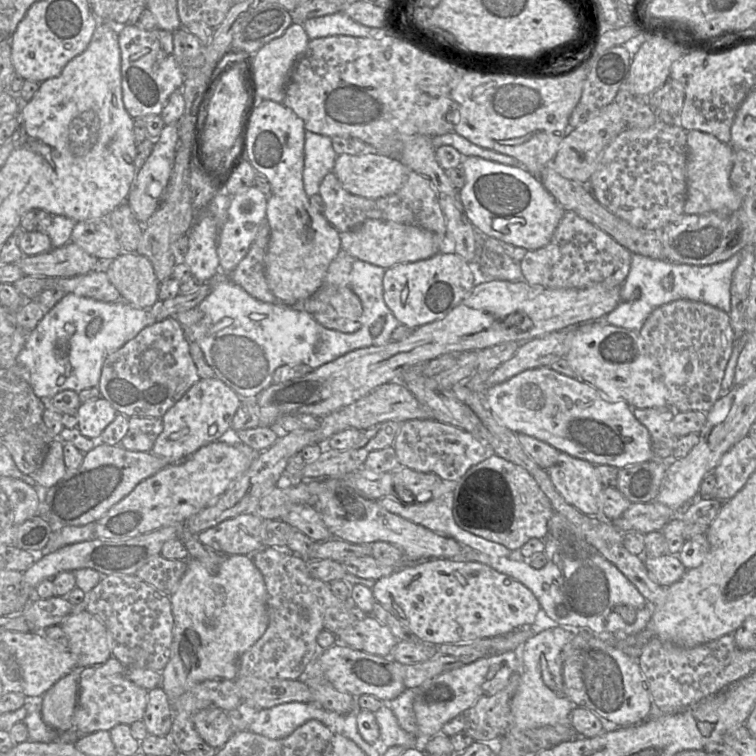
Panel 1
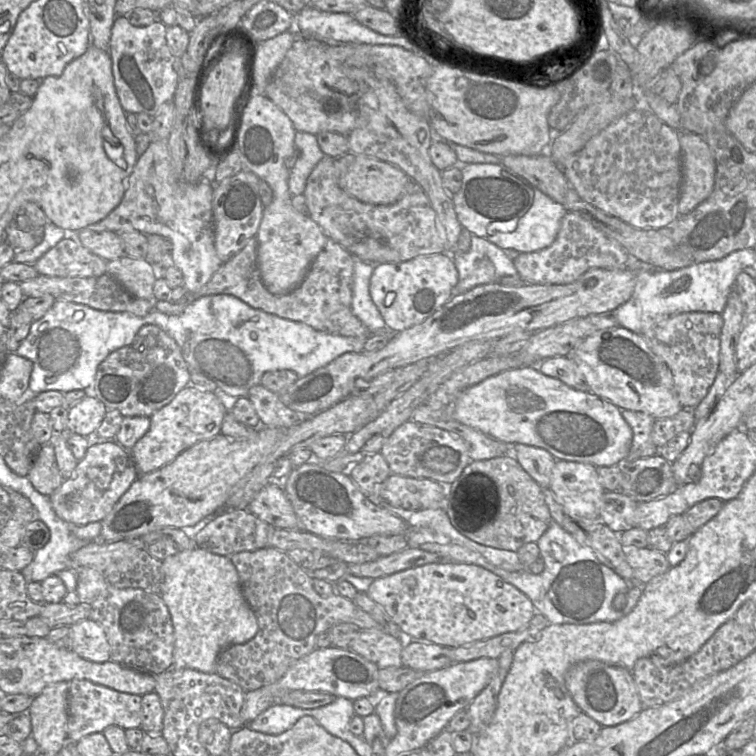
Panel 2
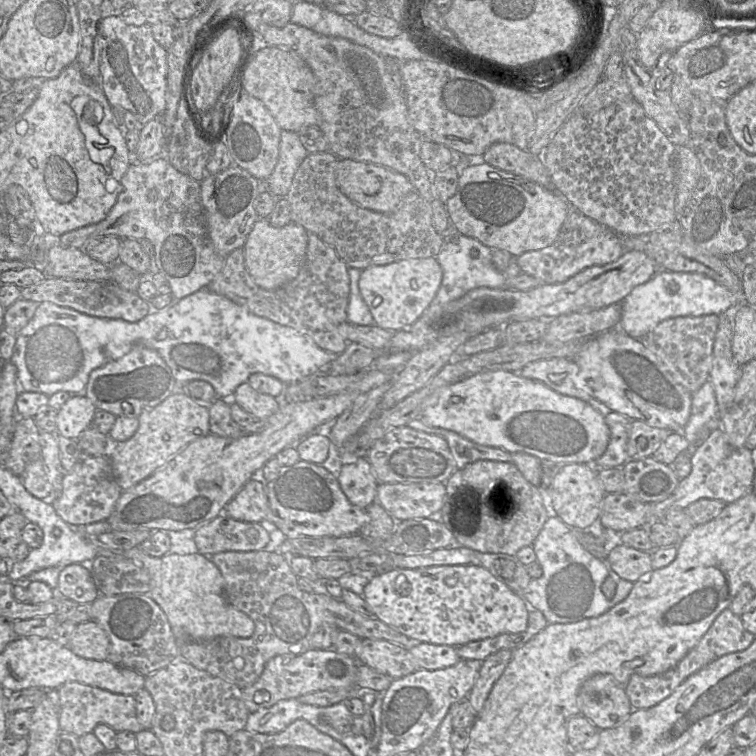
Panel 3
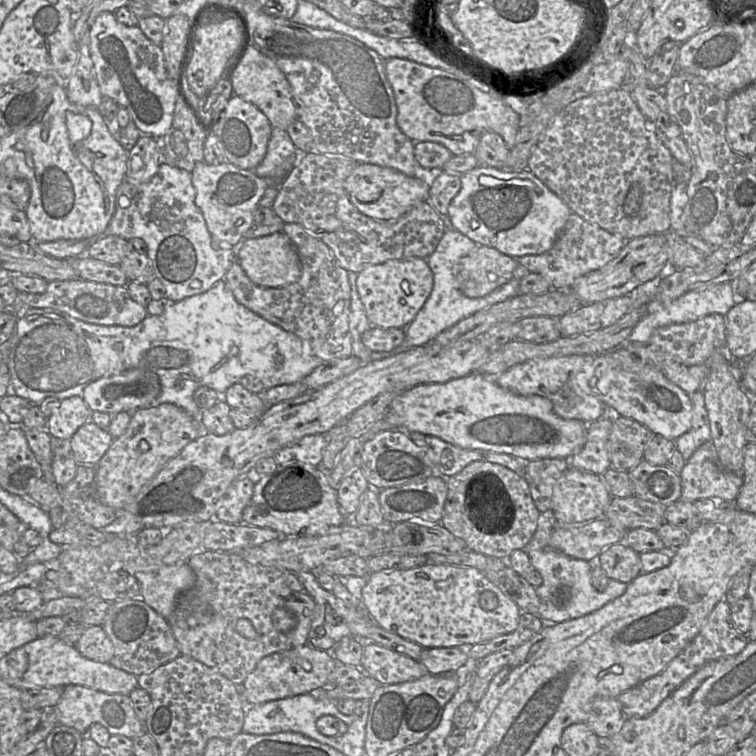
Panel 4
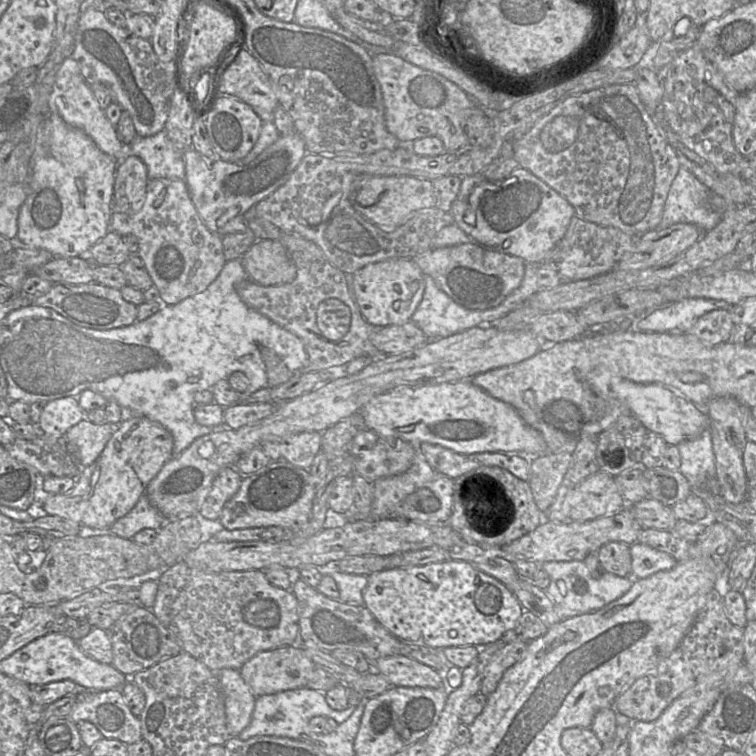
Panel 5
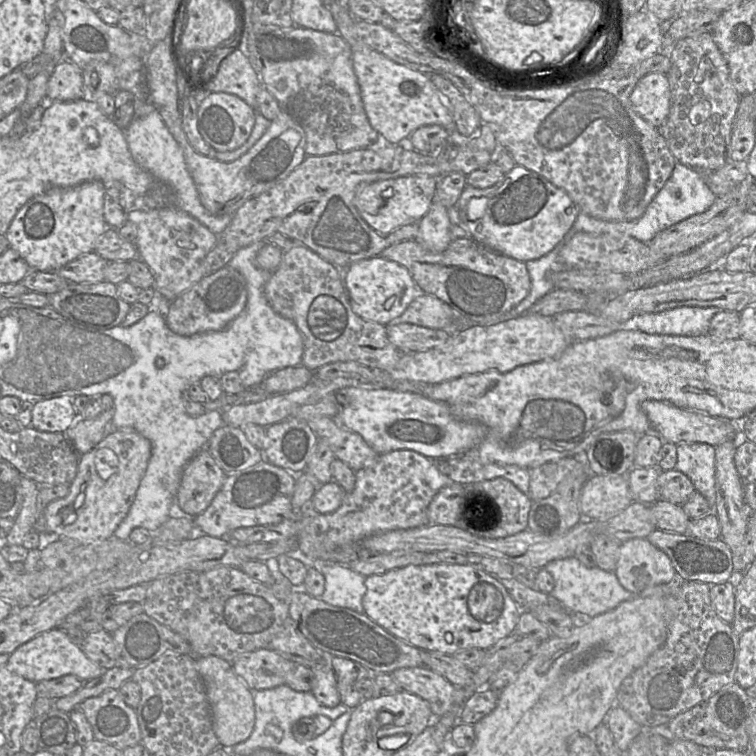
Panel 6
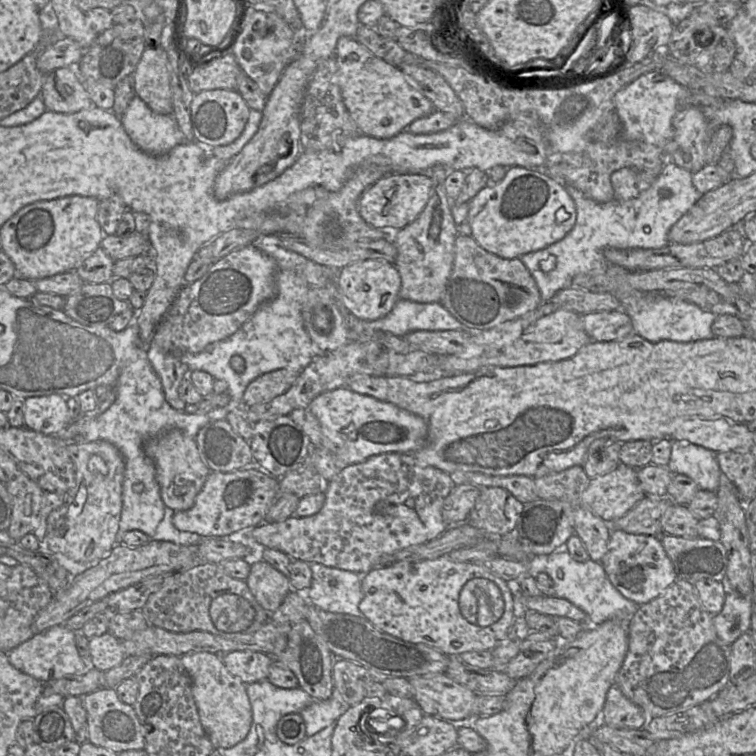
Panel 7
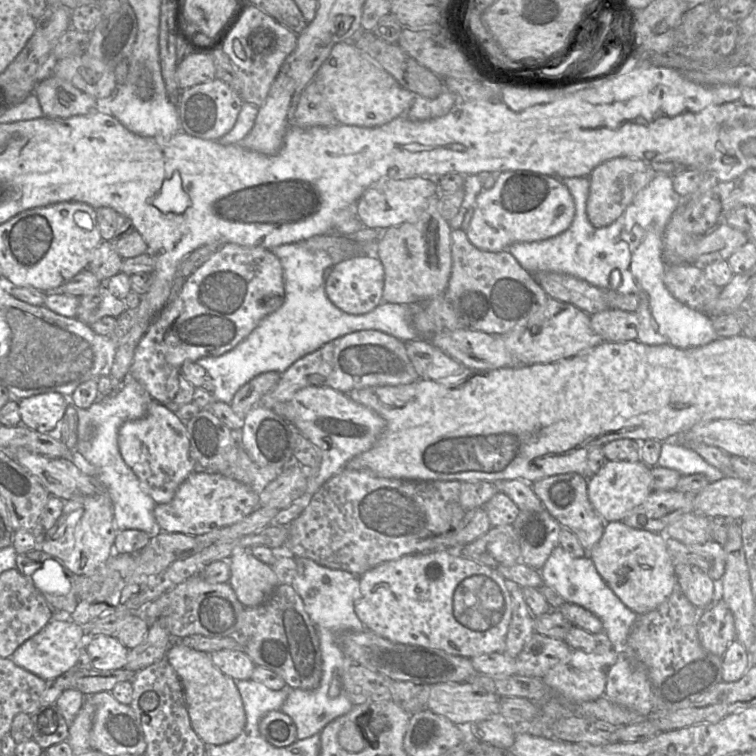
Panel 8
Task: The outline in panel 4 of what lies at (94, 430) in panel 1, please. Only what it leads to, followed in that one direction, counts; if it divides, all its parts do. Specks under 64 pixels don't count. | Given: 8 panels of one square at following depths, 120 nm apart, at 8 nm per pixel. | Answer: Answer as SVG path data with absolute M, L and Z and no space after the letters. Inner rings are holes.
M82 396L61 399L59 406L52 411L52 414L47 419L46 431L51 437L70 440L75 432L90 420L91 413L92 411L88 408Z

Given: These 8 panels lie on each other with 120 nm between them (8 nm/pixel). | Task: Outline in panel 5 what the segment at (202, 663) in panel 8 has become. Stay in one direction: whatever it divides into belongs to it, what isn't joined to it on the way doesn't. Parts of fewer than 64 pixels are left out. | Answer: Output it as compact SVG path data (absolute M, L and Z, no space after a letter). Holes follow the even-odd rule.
M224 668L215 673L224 695L228 732L232 738L238 737L251 721L256 697L239 670Z

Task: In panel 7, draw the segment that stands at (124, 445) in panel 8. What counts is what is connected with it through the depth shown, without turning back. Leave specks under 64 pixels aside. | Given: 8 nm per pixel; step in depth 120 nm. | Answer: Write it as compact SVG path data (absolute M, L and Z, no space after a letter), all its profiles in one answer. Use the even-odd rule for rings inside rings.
M171 429L149 439L144 444L144 452L155 465L164 505L175 512L190 509L210 474L209 468L200 457L195 440L178 429Z

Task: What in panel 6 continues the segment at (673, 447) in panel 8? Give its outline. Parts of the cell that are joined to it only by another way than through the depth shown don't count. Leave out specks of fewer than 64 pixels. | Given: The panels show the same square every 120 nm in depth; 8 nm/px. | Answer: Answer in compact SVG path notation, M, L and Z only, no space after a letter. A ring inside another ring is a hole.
M708 443L677 444L675 469L684 473L714 511L716 501L715 446Z

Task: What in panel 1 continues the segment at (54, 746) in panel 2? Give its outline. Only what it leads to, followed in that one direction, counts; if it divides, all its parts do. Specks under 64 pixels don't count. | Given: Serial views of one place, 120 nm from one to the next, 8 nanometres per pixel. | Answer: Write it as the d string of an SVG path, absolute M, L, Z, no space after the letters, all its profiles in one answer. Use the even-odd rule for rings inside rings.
M76 667L59 679L42 697L41 716L45 724L59 732L73 729L80 672Z

